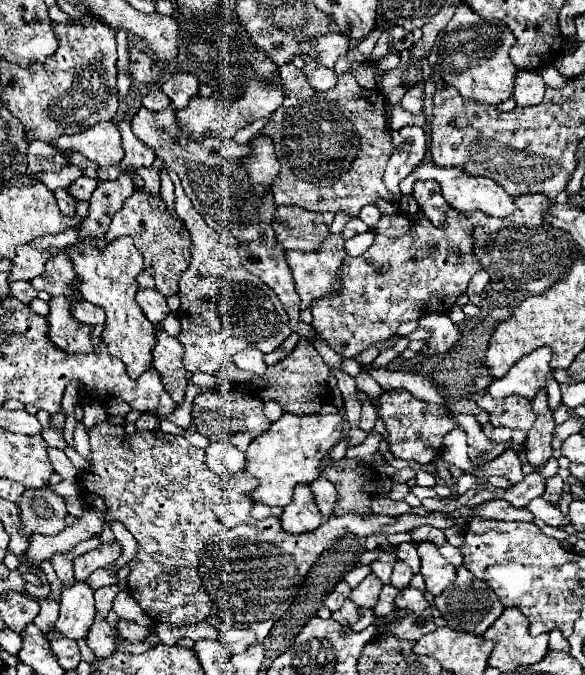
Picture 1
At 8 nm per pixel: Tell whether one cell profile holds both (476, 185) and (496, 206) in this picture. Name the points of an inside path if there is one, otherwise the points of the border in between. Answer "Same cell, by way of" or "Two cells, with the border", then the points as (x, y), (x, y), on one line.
Same cell, by way of (485, 196)

